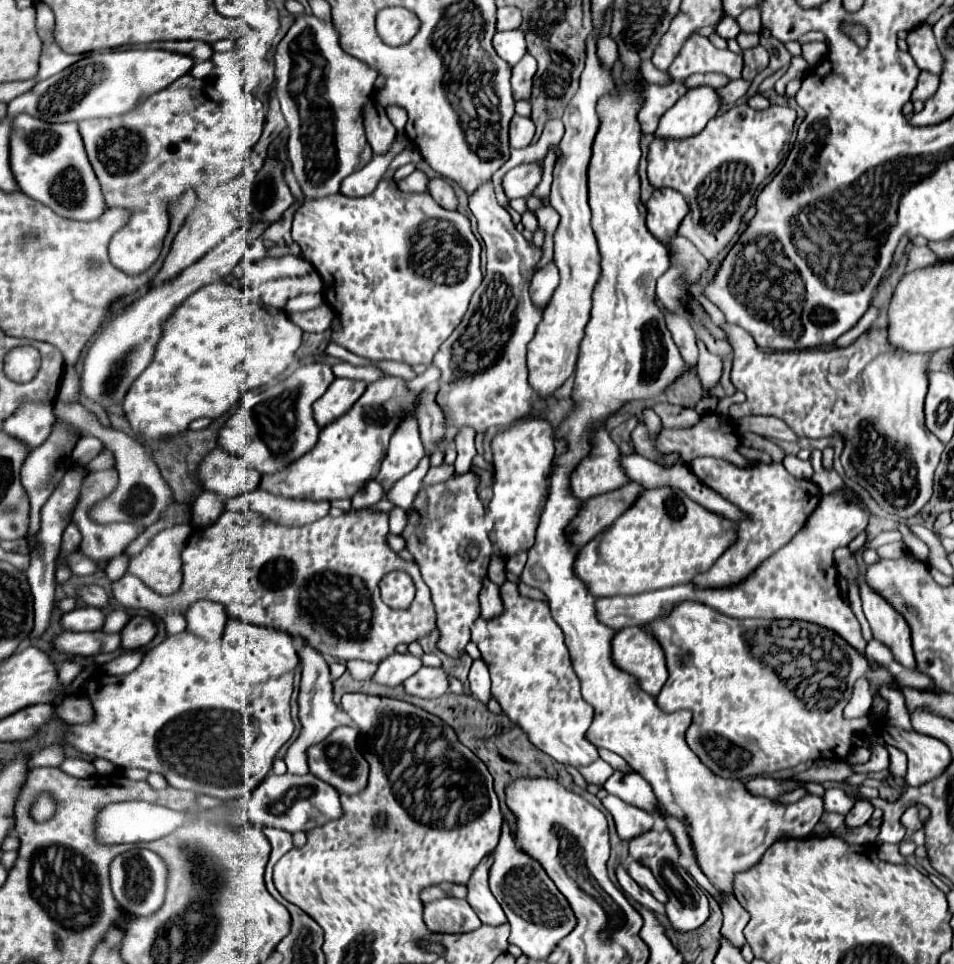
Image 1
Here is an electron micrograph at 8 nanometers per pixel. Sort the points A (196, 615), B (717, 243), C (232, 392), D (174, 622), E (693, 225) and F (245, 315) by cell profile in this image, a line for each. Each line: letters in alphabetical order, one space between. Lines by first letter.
A
B E
C F
D

